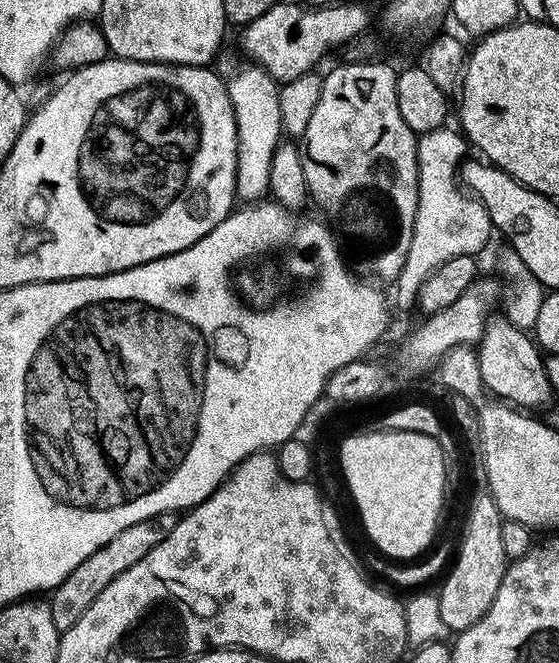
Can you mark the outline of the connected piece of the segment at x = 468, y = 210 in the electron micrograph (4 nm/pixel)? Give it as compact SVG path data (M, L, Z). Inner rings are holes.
M445 126L433 132L425 132L417 139L418 210L414 218L414 234L410 238L410 254L406 254L406 262L394 281L396 300L404 308L409 307L411 309L413 307L416 291L420 288L421 281L432 273L435 268L459 256L480 254L480 251L487 246L488 239L494 236L492 220L483 204L476 199L475 195L469 194L458 183L460 165L466 156L464 148L466 149L465 137L452 126Z

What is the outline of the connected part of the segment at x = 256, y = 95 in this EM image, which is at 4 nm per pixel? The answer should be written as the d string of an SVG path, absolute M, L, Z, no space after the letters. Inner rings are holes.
M259 66L247 67L240 68L232 77L227 77L226 83L236 123L236 195L241 201L256 202L263 197L260 195L268 192L270 162L274 158L276 147L282 143L282 113L278 110L280 84L266 69Z

